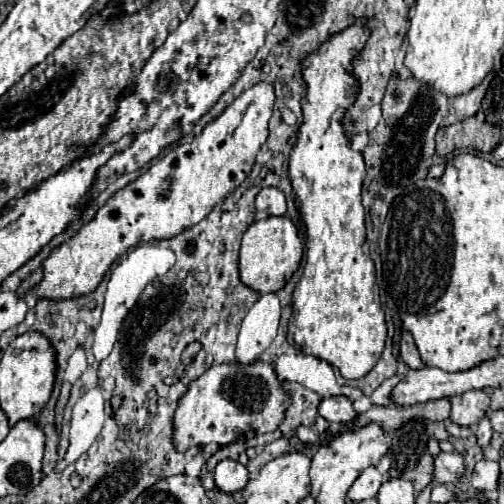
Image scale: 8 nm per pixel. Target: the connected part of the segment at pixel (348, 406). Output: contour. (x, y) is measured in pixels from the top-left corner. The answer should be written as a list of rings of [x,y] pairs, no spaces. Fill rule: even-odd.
[[[339,395],[339,397],[329,397],[329,399],[323,399],[321,405],[319,405],[319,415],[325,417],[329,423],[351,423],[355,421],[357,417],[357,411],[353,409],[353,403]]]

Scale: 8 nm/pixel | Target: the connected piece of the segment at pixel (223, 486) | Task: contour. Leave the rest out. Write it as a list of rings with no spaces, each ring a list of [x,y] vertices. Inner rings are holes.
[[[231,459],[221,461],[215,467],[213,475],[215,475],[217,489],[221,489],[223,493],[235,493],[243,489],[249,481],[249,471],[239,461],[231,461]]]

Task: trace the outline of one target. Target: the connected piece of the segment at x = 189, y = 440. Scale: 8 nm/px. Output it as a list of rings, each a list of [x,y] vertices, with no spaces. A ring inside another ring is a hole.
[[[253,361],[253,363],[223,363],[209,367],[199,379],[193,379],[187,387],[185,395],[179,399],[175,415],[173,415],[173,445],[177,451],[187,451],[191,447],[199,445],[231,445],[237,441],[253,439],[261,433],[273,433],[279,423],[283,423],[283,411],[287,411],[287,391],[283,391],[283,383],[279,383],[279,377],[275,375],[271,363],[267,361]]]

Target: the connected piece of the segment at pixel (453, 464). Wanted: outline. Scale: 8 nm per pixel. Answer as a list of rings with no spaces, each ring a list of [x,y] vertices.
[[[439,453],[435,457],[435,481],[437,483],[457,483],[463,477],[463,457],[459,453]]]

